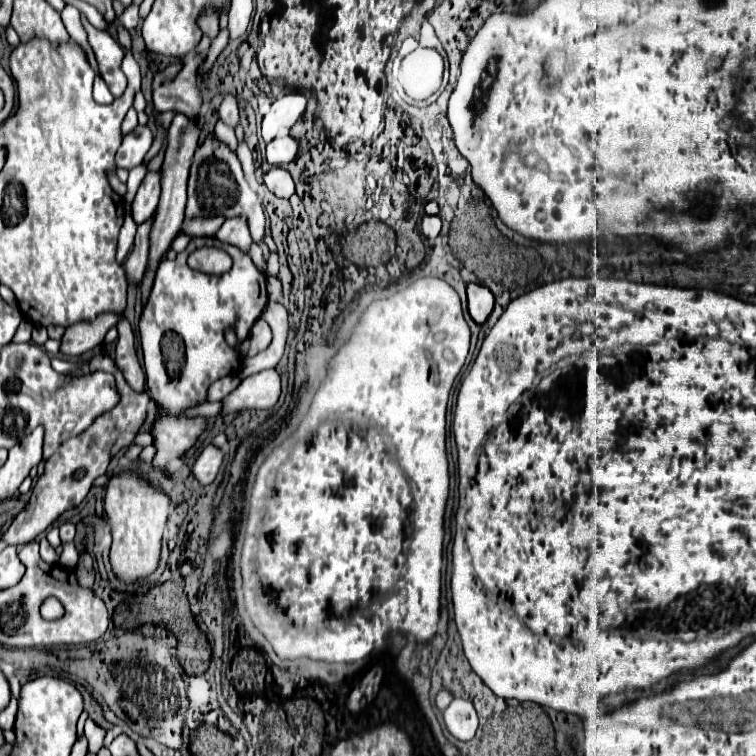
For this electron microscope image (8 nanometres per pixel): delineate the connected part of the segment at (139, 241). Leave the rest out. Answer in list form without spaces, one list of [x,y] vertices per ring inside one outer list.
[[[151,215],[149,221],[145,221],[145,223],[139,225],[137,235],[135,235],[133,251],[129,253],[127,261],[123,263],[129,281],[139,283],[143,279],[143,273],[145,273],[145,267],[147,267],[147,261],[149,261],[149,237],[151,237],[153,221],[155,221],[155,215]]]

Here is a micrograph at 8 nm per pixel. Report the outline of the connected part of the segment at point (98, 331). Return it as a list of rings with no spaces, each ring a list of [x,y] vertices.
[[[101,313],[97,315],[93,321],[79,321],[67,327],[63,339],[61,339],[61,353],[65,355],[83,355],[95,347],[99,347],[103,343],[105,333],[115,327],[117,323],[117,315],[113,313]]]

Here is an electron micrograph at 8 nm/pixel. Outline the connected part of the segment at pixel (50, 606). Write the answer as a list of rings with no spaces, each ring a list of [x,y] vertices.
[[[51,596],[41,605],[40,613],[44,619],[55,620],[64,614],[64,608],[55,597]]]

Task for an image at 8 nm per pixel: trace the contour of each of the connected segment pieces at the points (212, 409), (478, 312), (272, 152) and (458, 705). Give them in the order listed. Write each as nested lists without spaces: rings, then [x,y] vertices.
[[[215,401],[215,403],[203,403],[191,411],[187,411],[189,417],[195,417],[195,415],[205,415],[205,417],[221,417],[221,411],[223,411],[223,403],[221,401]]]
[[[479,283],[467,285],[467,301],[469,301],[469,315],[477,325],[483,325],[493,311],[493,293]]]
[[[281,135],[267,143],[267,163],[273,167],[283,167],[293,163],[301,153],[301,141],[291,135]]]
[[[453,699],[451,705],[443,711],[445,725],[453,737],[459,741],[469,741],[473,739],[477,727],[479,727],[479,717],[471,701],[467,699]]]

